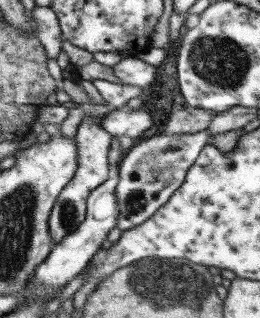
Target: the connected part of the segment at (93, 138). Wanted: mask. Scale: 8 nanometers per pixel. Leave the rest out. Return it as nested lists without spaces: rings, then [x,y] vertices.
[[[93,107],[88,109],[88,113],[80,121],[74,135],[75,151],[76,151],[76,170],[73,177],[64,185],[59,195],[57,195],[55,204],[47,218],[47,231],[52,237],[54,245],[61,241],[61,238],[73,233],[75,229],[82,224],[86,213],[86,201],[89,193],[93,192],[98,185],[104,183],[108,178],[107,171],[107,151],[109,151],[109,143],[111,143],[111,135],[103,131],[96,123],[94,116],[105,112],[103,107]]]

